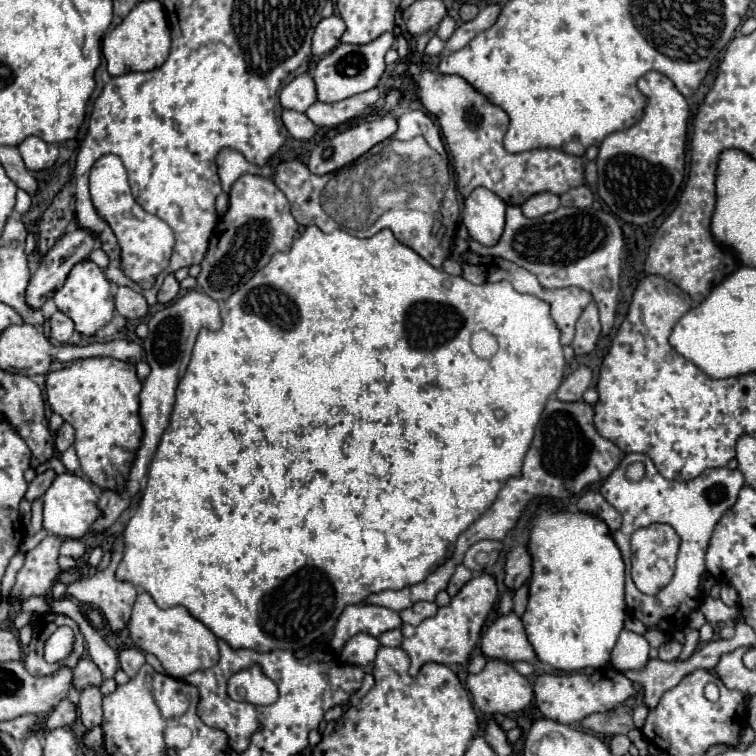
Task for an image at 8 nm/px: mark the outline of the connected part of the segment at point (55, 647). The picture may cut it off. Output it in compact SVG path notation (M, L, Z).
M68 626L64 628L58 628L46 642L46 648L44 648L44 658L48 662L60 662L64 660L70 652L72 652L72 646L74 646L74 634Z

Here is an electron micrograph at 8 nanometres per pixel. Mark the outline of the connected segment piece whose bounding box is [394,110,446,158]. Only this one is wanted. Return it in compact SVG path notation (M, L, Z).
M410 110L404 112L398 118L398 130L394 134L396 140L412 140L416 136L424 136L426 142L440 154L446 158L446 150L440 138L440 130L436 126L436 122L422 110Z

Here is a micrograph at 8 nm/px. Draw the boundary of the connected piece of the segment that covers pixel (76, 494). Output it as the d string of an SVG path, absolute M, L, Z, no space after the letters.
M60 474L52 482L52 486L42 496L44 500L44 528L50 534L64 536L64 538L82 538L90 526L102 516L98 508L98 496L92 484L74 474Z

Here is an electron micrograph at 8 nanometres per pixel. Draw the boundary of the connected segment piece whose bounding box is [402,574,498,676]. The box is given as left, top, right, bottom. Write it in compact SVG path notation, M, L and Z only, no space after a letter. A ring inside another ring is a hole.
M480 574L472 578L454 598L448 606L438 608L438 614L434 618L426 618L420 626L402 626L402 650L408 652L412 664L410 664L410 676L416 676L418 670L426 662L440 662L440 664L464 664L468 662L468 656L472 648L480 640L480 630L494 608L494 602L498 598L496 580L490 574Z

